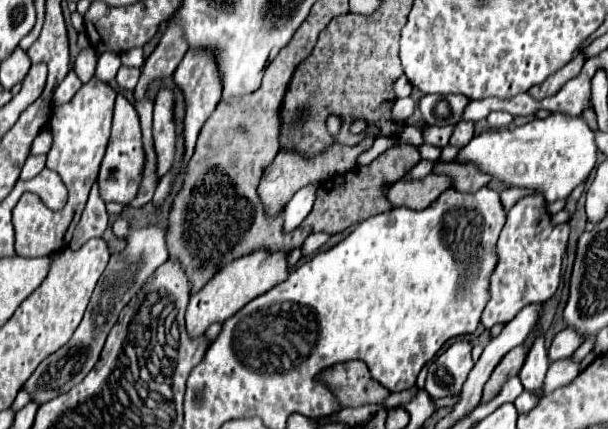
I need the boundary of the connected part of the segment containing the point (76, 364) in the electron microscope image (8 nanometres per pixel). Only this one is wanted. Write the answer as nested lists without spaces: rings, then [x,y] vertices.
[[[151,224],[147,228],[139,228],[133,232],[133,238],[125,246],[125,250],[111,256],[111,260],[109,260],[103,276],[99,278],[97,288],[91,296],[91,302],[83,316],[83,322],[75,330],[73,338],[63,348],[59,348],[55,354],[51,354],[47,360],[43,360],[37,366],[37,370],[31,374],[31,378],[27,380],[25,388],[33,394],[33,400],[45,404],[45,402],[57,398],[59,394],[69,392],[73,386],[77,386],[87,376],[87,372],[99,360],[105,338],[107,338],[109,330],[115,326],[119,312],[137,294],[137,290],[145,284],[145,280],[157,270],[157,266],[167,262],[167,258],[169,258],[169,252],[167,252],[167,244],[165,244],[165,228],[163,226]]]

